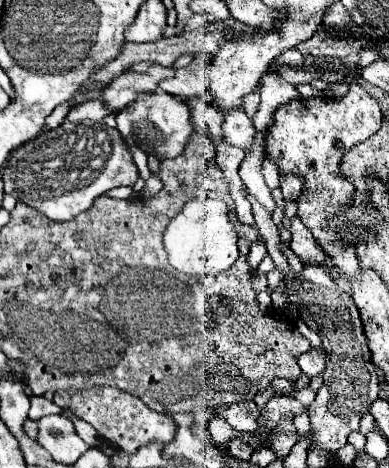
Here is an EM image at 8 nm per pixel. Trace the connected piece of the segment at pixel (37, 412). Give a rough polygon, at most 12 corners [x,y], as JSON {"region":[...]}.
{"region":[[30,396],[30,418],[40,420],[62,412],[44,396]]}

